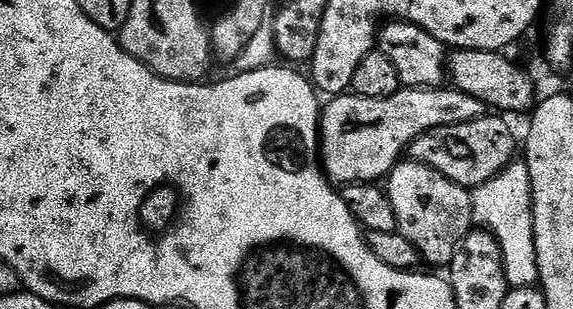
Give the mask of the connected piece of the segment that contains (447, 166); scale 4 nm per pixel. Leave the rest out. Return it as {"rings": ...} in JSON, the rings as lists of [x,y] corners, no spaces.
{"rings":[[[485,114],[470,122],[458,122],[454,126],[441,126],[429,132],[423,132],[408,147],[407,155],[415,163],[425,164],[438,174],[450,178],[458,186],[474,189],[482,182],[490,182],[506,165],[513,163],[518,156],[518,136],[500,114]]]}

